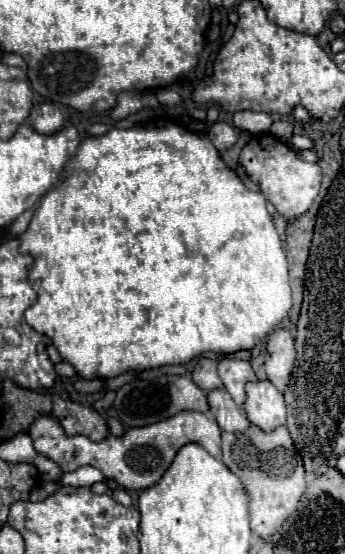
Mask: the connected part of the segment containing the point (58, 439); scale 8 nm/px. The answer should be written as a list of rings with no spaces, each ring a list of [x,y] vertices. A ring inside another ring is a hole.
[[[184,410],[162,422],[142,426],[142,428],[126,428],[122,436],[108,434],[106,440],[92,442],[86,436],[66,436],[62,426],[52,416],[40,416],[28,430],[34,448],[38,454],[54,460],[62,472],[74,472],[82,466],[98,468],[108,480],[116,482],[124,490],[144,490],[150,488],[160,476],[168,470],[172,458],[186,442],[196,442],[204,446],[212,456],[220,458],[220,428],[210,414]]]

